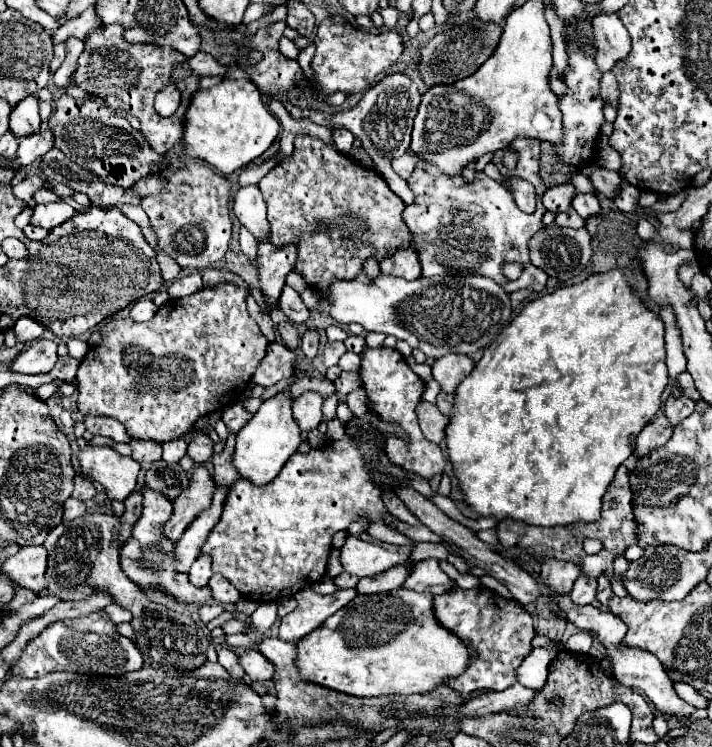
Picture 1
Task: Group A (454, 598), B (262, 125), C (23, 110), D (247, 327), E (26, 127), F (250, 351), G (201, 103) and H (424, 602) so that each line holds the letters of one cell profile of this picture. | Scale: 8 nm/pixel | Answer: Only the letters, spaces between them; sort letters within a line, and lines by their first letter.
A
B G
C E
D F
H

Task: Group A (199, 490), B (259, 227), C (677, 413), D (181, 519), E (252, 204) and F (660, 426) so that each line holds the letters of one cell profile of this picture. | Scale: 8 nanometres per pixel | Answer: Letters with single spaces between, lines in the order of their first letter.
A D
B E
C
F

